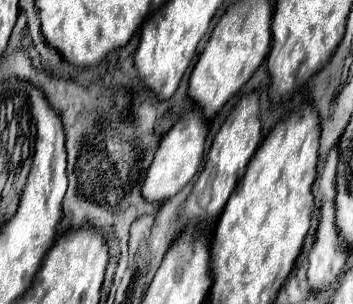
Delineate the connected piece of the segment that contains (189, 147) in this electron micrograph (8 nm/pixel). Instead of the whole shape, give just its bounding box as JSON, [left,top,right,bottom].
[143,110,207,202]

